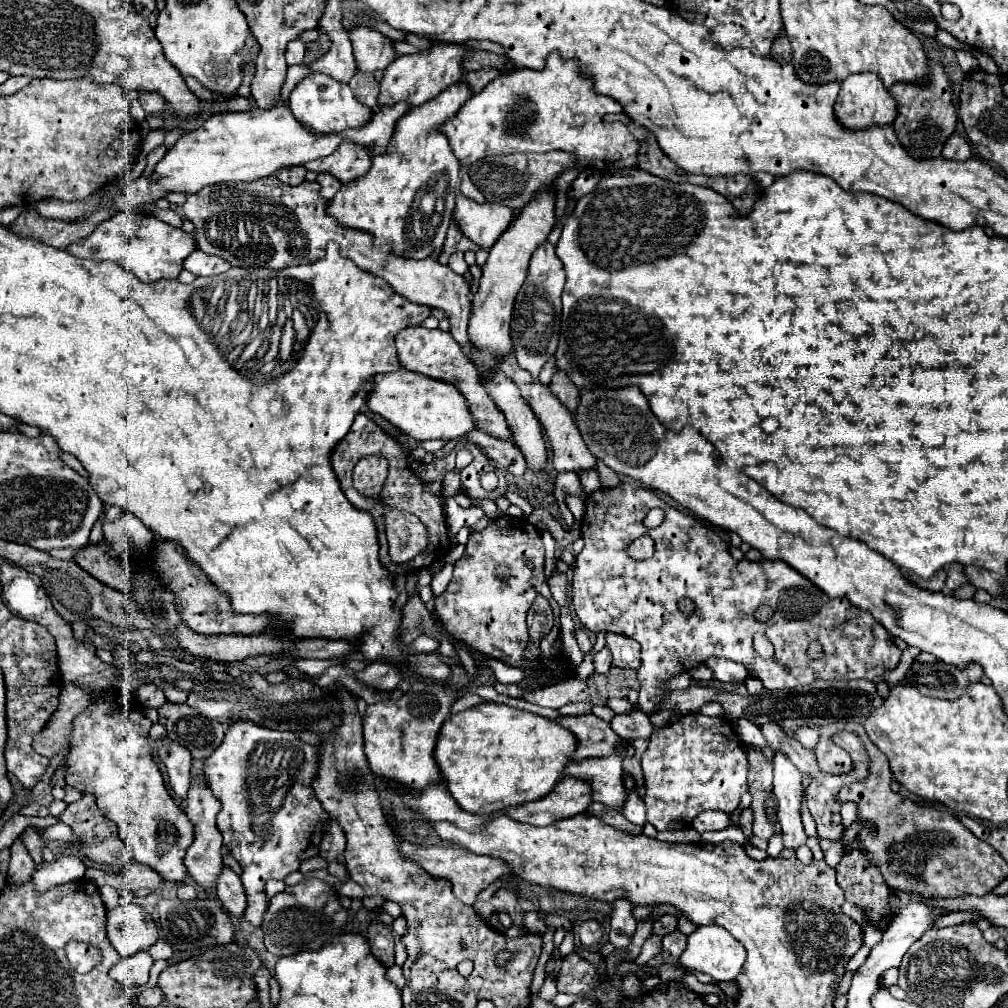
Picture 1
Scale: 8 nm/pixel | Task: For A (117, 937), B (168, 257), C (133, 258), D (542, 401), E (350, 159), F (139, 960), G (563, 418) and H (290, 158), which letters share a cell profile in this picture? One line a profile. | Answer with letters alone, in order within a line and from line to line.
A
B C
D G
E
F
H

